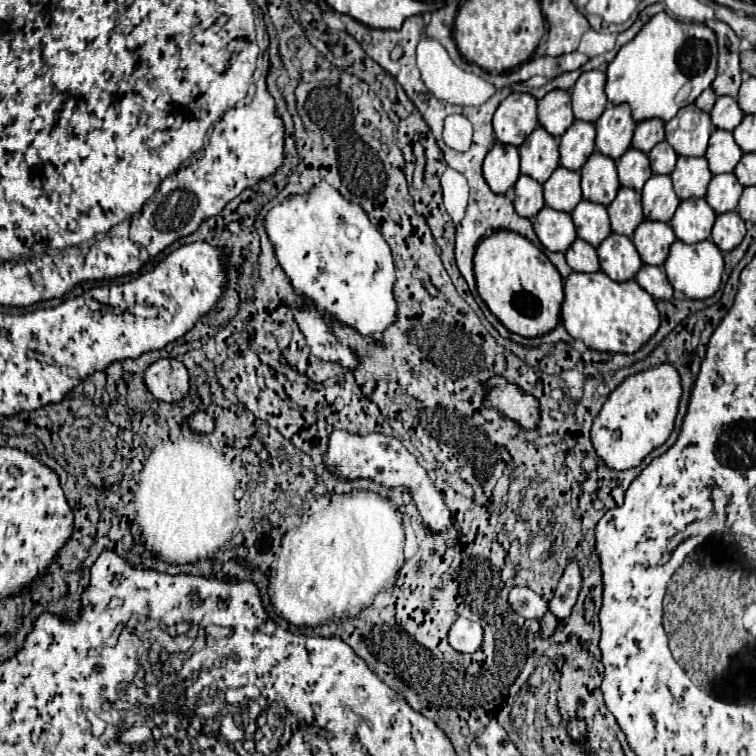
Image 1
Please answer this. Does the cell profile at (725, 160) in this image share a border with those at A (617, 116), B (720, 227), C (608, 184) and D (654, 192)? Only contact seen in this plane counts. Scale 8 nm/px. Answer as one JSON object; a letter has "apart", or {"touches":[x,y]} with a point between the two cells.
{"A":"apart","B":"apart","C":"apart","D":"apart"}

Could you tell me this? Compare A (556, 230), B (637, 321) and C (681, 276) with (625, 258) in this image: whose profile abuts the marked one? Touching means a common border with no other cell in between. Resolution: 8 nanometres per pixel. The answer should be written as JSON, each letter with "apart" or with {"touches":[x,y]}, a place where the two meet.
{"A":"apart","B":{"touches":[613,279]},"C":"apart"}

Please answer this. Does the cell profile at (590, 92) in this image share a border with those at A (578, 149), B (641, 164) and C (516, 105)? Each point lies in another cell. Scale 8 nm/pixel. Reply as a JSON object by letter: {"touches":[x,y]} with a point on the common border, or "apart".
{"A":{"touches":[584,121]},"B":"apart","C":"apart"}

